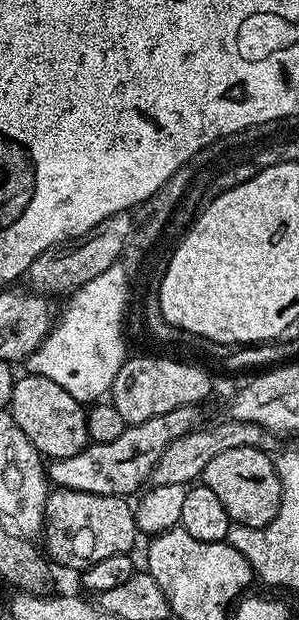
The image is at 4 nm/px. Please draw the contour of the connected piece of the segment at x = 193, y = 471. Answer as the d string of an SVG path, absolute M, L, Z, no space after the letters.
M233 418L226 420L226 422L204 430L200 430L201 428L195 429L191 433L179 437L178 440L172 441L166 450L162 452L158 464L152 470L151 483L155 486L178 484L187 487L195 483L203 475L206 465L210 464L214 457L218 456L219 453L226 452L227 449L258 447L259 450L269 452L277 449L277 437L269 434L269 431L262 429L260 425L250 424L248 421L238 421Z

